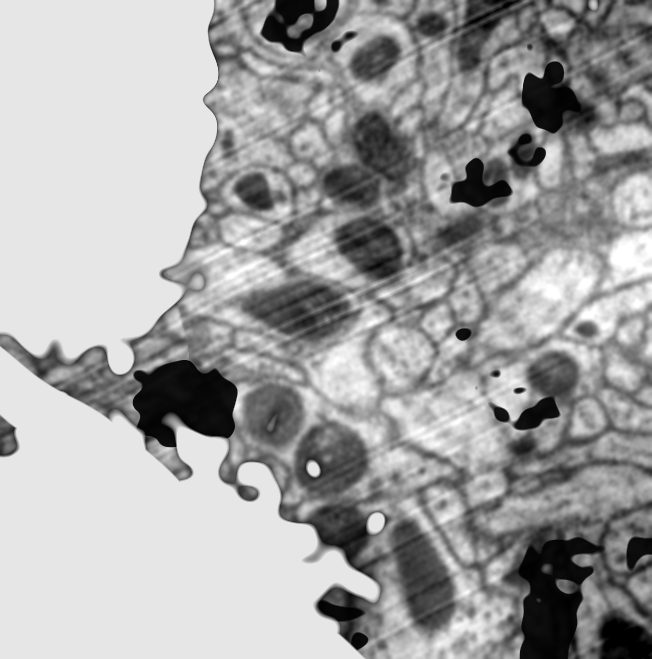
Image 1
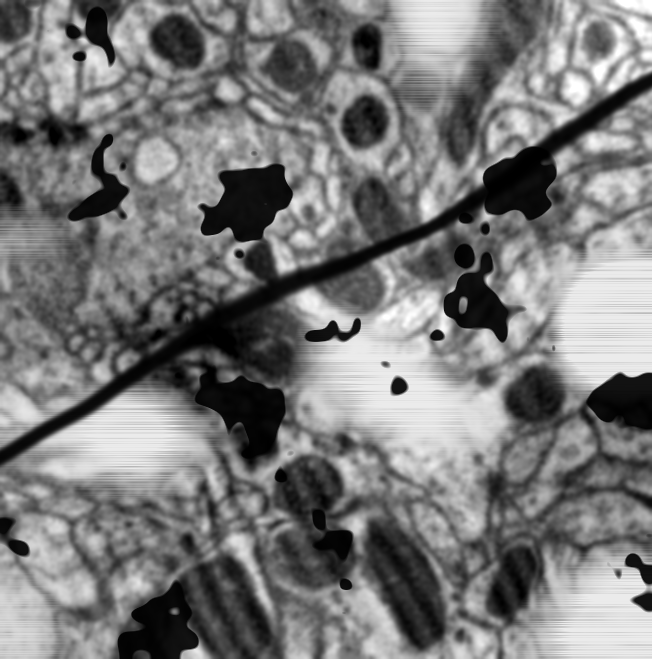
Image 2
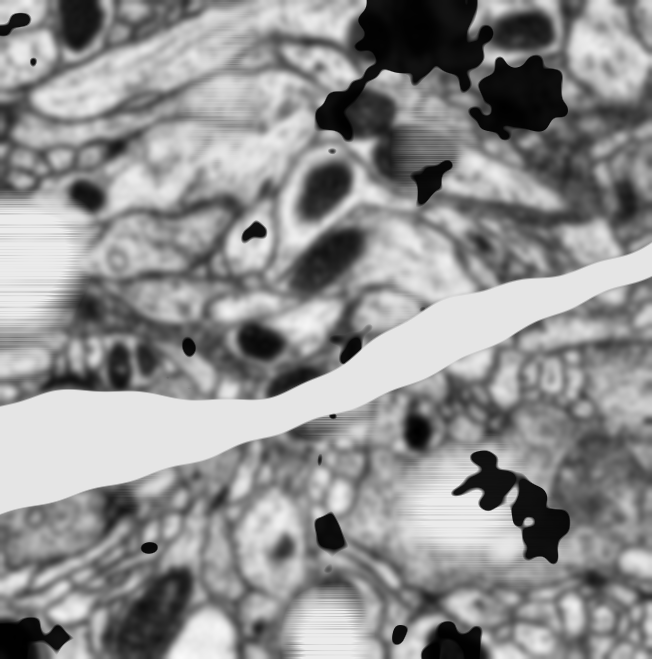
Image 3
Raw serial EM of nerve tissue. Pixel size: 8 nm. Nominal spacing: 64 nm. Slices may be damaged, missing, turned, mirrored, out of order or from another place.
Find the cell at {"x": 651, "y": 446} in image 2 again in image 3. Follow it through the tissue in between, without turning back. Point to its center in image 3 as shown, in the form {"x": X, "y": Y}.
{"x": 26, "y": 158}

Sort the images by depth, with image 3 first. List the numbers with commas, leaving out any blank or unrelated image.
3, 1, 2

